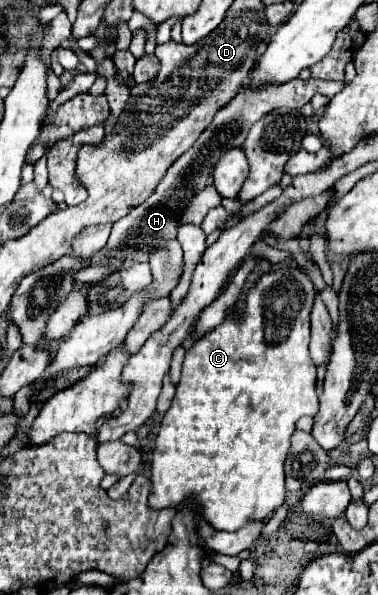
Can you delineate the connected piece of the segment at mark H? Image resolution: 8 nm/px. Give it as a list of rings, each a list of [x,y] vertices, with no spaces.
[[[294,79],[294,81],[286,81],[282,85],[262,85],[258,89],[242,89],[228,105],[224,105],[216,113],[214,121],[202,131],[202,135],[196,139],[196,143],[184,155],[180,155],[176,159],[176,163],[168,169],[166,177],[156,187],[156,191],[142,205],[134,207],[126,217],[122,217],[120,221],[114,223],[112,235],[110,235],[106,247],[102,251],[94,253],[92,265],[102,265],[104,259],[108,261],[110,257],[122,259],[124,265],[148,261],[150,253],[154,251],[152,245],[160,245],[160,243],[168,243],[168,241],[176,239],[176,233],[180,227],[178,217],[184,211],[184,207],[194,199],[194,195],[198,195],[206,187],[208,179],[212,177],[212,169],[220,161],[222,153],[226,149],[234,149],[234,147],[244,145],[246,135],[256,121],[260,121],[266,113],[280,109],[280,107],[300,109],[316,93],[326,95],[326,97],[334,97],[342,89],[344,89],[344,83],[322,81],[322,79],[308,79],[308,81]]]

